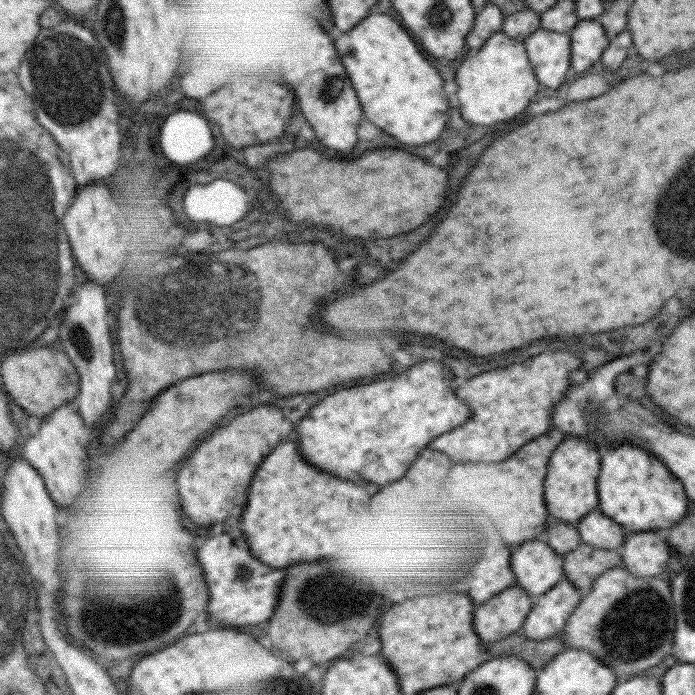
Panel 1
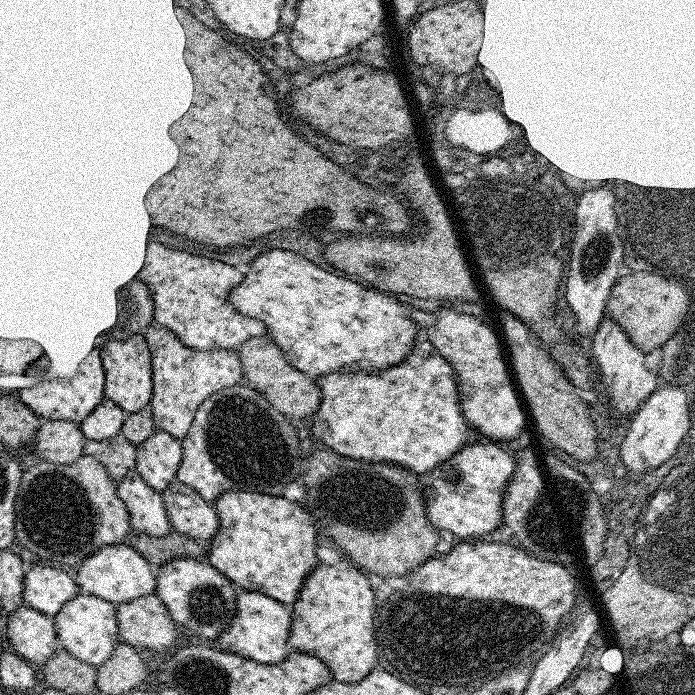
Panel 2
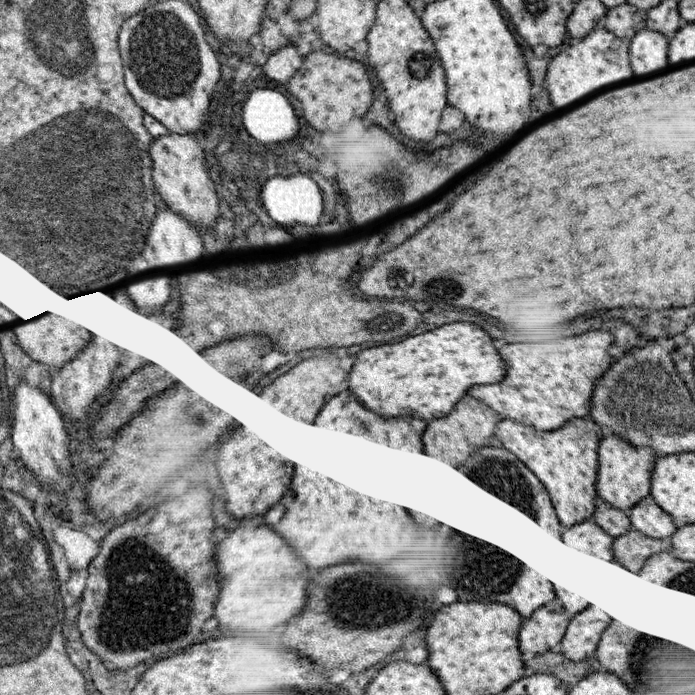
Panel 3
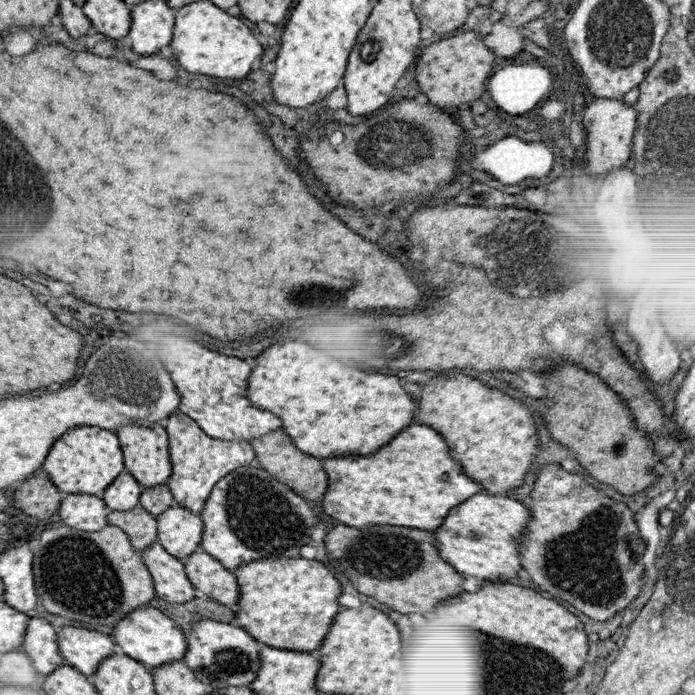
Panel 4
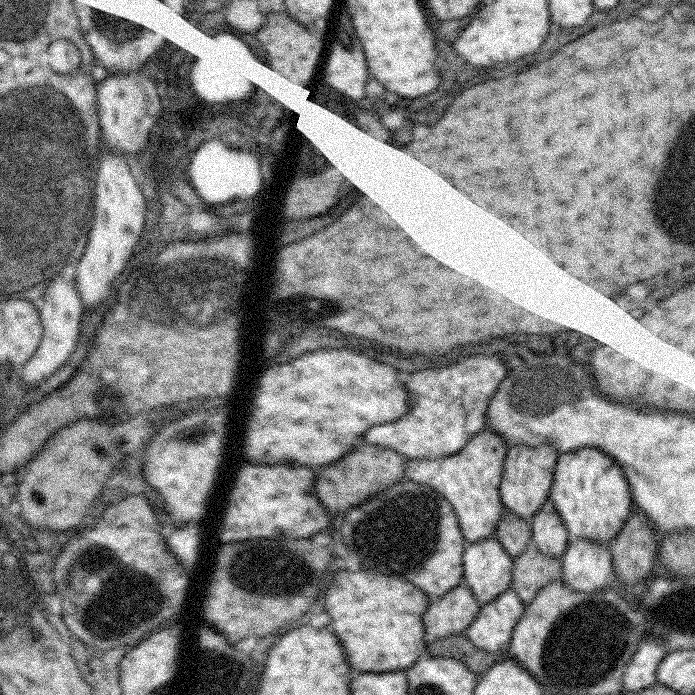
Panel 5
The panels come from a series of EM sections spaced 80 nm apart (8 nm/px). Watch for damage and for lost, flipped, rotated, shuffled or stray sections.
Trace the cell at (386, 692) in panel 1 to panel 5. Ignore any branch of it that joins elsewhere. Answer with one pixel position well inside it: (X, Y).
(308, 676)

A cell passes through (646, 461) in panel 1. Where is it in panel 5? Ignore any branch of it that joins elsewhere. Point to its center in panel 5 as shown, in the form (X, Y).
(588, 492)

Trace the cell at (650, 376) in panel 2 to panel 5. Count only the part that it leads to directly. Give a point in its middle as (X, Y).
(60, 306)

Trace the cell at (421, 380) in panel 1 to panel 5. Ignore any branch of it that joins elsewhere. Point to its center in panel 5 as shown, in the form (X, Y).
(289, 418)

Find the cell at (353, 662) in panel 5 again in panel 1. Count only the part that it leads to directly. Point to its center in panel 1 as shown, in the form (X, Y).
(430, 641)

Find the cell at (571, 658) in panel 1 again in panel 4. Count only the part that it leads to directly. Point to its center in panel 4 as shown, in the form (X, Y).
(149, 636)

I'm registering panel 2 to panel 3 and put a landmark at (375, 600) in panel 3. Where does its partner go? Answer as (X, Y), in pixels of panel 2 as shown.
(373, 503)

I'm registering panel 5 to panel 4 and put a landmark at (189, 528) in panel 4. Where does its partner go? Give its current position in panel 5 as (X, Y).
(485, 560)

